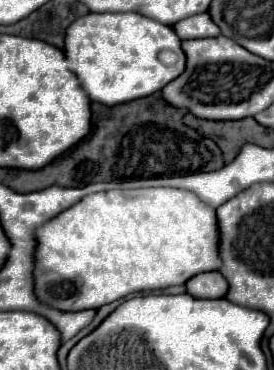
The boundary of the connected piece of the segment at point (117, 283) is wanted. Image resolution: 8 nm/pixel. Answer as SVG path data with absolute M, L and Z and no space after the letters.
M171 187L103 191L83 197L65 213L37 227L33 293L43 305L59 311L97 309L105 303L121 299L129 293L183 285L197 273L215 271L219 267L217 251L217 217L215 211L201 203L197 195Z

